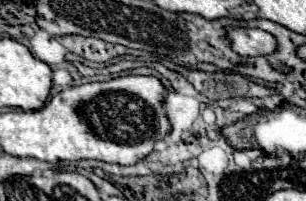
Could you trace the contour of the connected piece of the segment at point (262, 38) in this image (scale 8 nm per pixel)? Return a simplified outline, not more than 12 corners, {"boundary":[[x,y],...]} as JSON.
{"boundary":[[234,29],[230,41],[240,55],[270,55],[274,35],[262,29]]}

